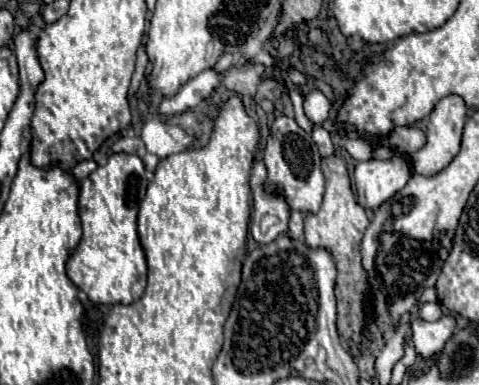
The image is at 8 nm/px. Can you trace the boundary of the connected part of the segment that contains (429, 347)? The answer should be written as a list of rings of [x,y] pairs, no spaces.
[[[449,314],[441,316],[437,322],[425,322],[417,318],[411,324],[411,338],[417,354],[423,358],[437,356],[443,350],[445,342],[451,338],[453,328],[455,328],[455,318]]]

